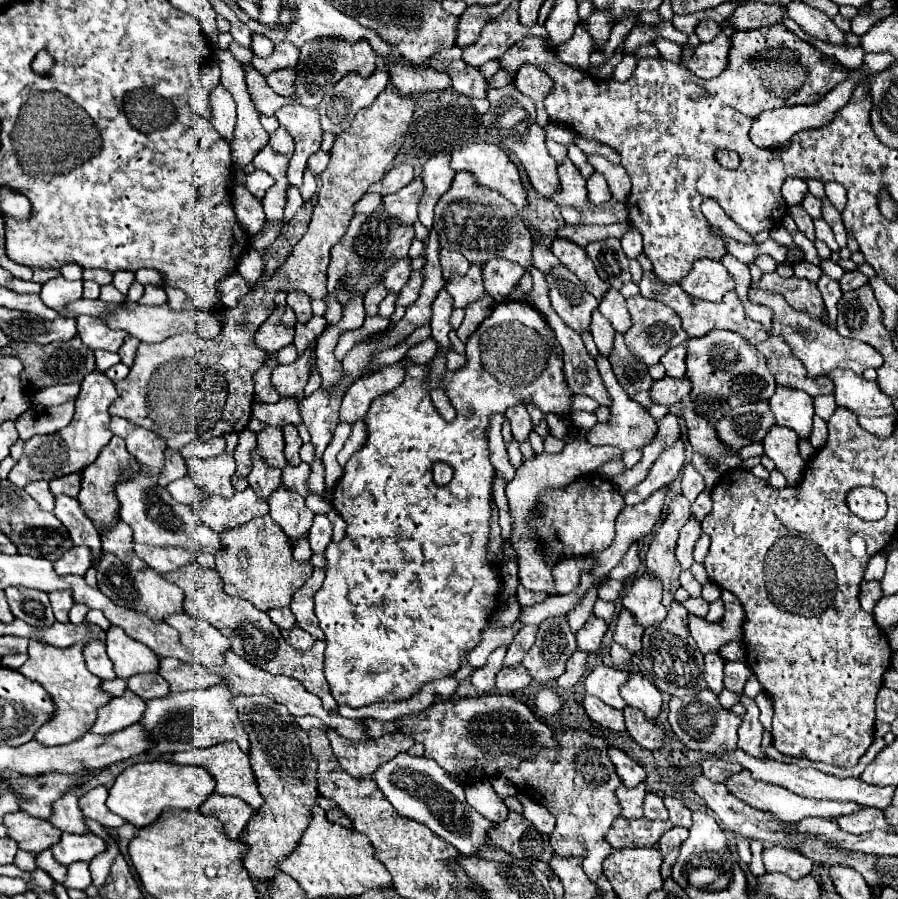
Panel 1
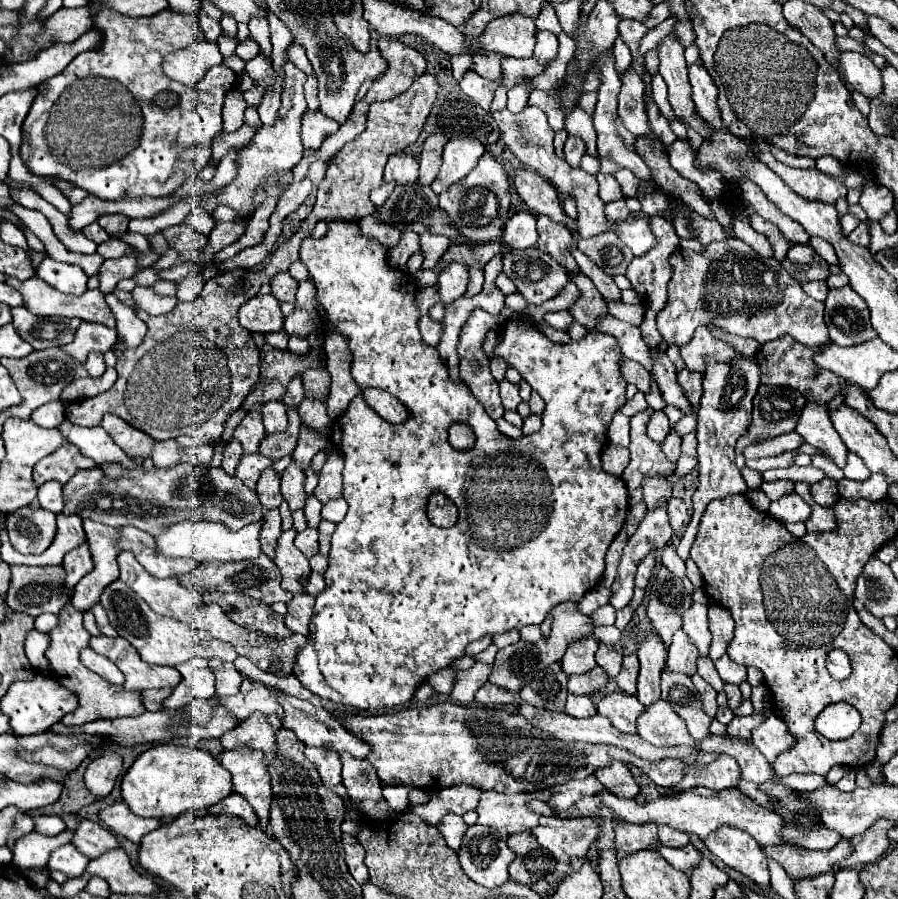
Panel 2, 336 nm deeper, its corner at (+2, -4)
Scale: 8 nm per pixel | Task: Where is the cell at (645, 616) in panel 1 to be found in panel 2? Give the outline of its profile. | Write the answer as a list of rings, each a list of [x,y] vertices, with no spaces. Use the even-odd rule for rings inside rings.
[[[644,632],[638,644],[638,658],[640,658],[640,674],[638,674],[638,700],[648,706],[660,698],[660,674],[666,666],[668,648],[656,636],[656,632]]]

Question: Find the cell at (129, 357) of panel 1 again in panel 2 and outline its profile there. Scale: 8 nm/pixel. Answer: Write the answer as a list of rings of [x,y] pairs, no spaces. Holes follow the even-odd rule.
[[[114,294],[106,296],[106,302],[112,308],[112,314],[118,322],[116,332],[118,332],[118,340],[114,344],[114,352],[126,352],[126,350],[134,350],[142,344],[144,336],[146,336],[146,324],[142,320],[138,320],[138,316],[134,314],[134,310],[126,304],[122,304]]]

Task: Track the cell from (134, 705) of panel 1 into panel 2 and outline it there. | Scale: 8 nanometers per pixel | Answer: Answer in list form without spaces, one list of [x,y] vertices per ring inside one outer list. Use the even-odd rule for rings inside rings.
[[[104,748],[88,764],[86,774],[84,774],[84,782],[92,794],[102,798],[102,796],[110,794],[120,772],[122,772],[122,756],[112,748]]]

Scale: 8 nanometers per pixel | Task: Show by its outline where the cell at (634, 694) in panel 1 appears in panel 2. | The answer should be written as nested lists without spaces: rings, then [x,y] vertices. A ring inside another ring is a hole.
[[[656,700],[646,706],[642,716],[638,716],[638,736],[654,746],[674,746],[674,744],[694,744],[688,736],[684,720],[666,704],[666,700]]]

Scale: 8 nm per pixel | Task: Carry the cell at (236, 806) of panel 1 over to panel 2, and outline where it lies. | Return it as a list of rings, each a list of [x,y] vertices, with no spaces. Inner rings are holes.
[[[230,794],[230,796],[226,796],[224,800],[220,800],[218,804],[210,806],[208,810],[210,810],[212,814],[238,816],[238,818],[242,818],[242,820],[244,820],[246,824],[250,824],[250,826],[256,826],[256,824],[258,824],[256,812],[254,812],[252,806],[246,802],[246,798],[240,796],[240,794]]]

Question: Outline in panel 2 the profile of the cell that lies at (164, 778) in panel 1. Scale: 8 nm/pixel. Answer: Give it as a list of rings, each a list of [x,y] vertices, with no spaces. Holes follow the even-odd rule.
[[[158,744],[140,754],[122,778],[122,800],[142,818],[172,820],[188,810],[208,808],[230,792],[230,772],[226,772],[208,752],[192,746]]]

